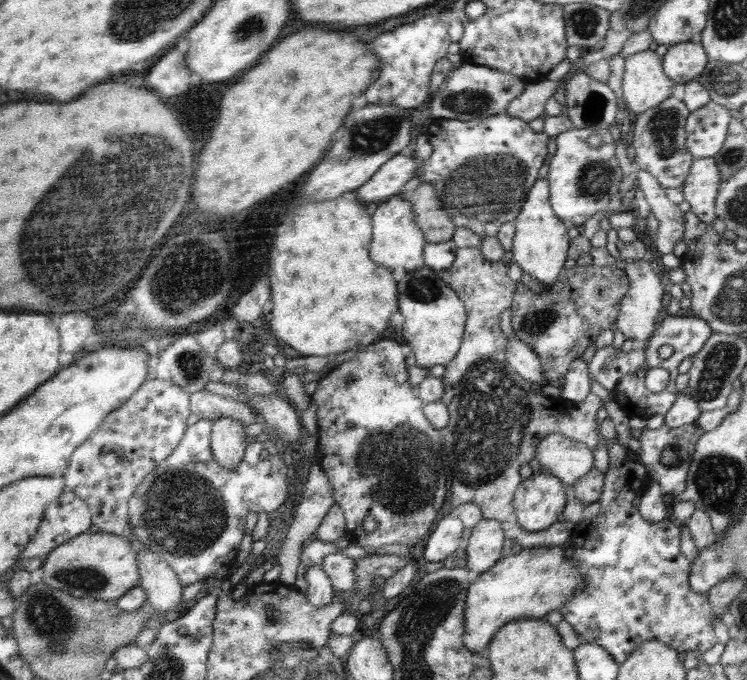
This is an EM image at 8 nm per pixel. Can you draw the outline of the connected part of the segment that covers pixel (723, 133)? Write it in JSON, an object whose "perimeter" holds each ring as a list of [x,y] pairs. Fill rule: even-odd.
{"perimeter":[[[714,102],[689,112],[685,126],[688,153],[694,159],[716,157],[728,137],[731,118],[728,109]]]}

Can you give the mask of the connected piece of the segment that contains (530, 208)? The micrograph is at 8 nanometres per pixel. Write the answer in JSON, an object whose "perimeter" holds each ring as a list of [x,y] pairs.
{"perimeter":[[[539,177],[534,183],[514,227],[515,235],[511,248],[514,262],[522,268],[522,272],[528,273],[530,278],[540,282],[542,286],[556,284],[560,272],[564,269],[571,239],[565,224],[555,216],[551,208],[550,188],[546,177]]]}

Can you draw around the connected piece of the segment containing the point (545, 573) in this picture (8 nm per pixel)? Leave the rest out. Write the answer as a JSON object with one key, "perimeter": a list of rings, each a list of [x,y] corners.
{"perimeter":[[[568,545],[542,546],[542,548],[524,548],[520,554],[509,553],[508,556],[502,557],[501,561],[495,567],[490,568],[489,571],[475,575],[469,591],[469,606],[468,609],[466,609],[466,625],[468,632],[466,632],[465,635],[466,645],[468,645],[474,653],[480,652],[482,649],[486,649],[489,646],[489,643],[492,642],[494,636],[496,636],[497,633],[501,631],[501,629],[505,627],[506,624],[509,624],[514,620],[522,619],[523,616],[526,619],[544,619],[549,614],[549,612],[562,609],[562,605],[565,605],[565,603],[570,599],[570,596],[581,592],[583,579],[578,573],[577,567],[573,562],[573,558],[571,560],[567,560],[565,557],[565,549],[567,546]]]}

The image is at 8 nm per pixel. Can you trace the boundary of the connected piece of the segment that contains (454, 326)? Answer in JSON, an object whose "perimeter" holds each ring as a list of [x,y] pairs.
{"perimeter":[[[430,266],[410,272],[399,284],[401,312],[406,318],[402,334],[414,348],[417,364],[427,369],[440,364],[447,367],[457,359],[465,342],[469,322],[469,309],[466,308],[465,300],[442,278],[440,271]]]}

